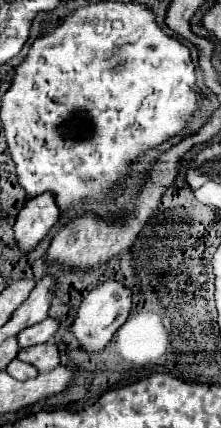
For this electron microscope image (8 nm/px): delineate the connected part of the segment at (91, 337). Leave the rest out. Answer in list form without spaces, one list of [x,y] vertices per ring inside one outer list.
[[[107,281],[99,287],[95,287],[81,303],[77,317],[71,325],[71,333],[75,335],[75,339],[79,341],[79,347],[83,351],[95,353],[95,351],[103,351],[109,341],[113,339],[115,331],[127,321],[129,317],[129,307],[131,307],[131,291],[127,287],[123,287],[117,281]]]

